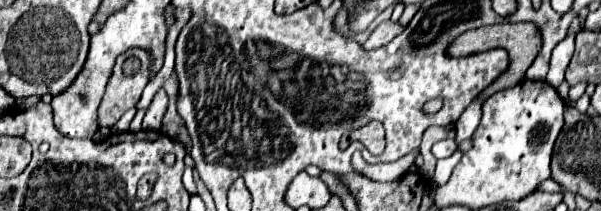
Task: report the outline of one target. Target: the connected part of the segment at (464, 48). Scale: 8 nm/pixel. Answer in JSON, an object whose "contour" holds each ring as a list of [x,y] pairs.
{"contour":[[[520,22],[520,24],[494,24],[494,26],[482,26],[482,28],[476,28],[476,30],[468,30],[464,32],[462,36],[458,36],[450,46],[448,46],[448,54],[450,56],[470,56],[478,50],[492,50],[492,48],[504,48],[508,52],[509,67],[505,73],[503,73],[497,80],[494,81],[492,86],[488,86],[480,96],[490,96],[498,90],[504,90],[504,88],[510,88],[514,84],[522,81],[522,78],[526,76],[526,70],[528,66],[534,62],[534,58],[538,56],[540,48],[542,48],[542,36],[540,36],[540,30],[534,22]]]}

